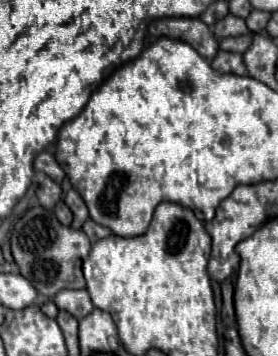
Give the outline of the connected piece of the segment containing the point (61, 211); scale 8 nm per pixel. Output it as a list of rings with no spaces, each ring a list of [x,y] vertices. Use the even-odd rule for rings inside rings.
[[[63,201],[57,203],[55,215],[57,215],[57,219],[59,219],[63,225],[71,225],[71,223],[73,223],[73,213],[71,213],[71,209],[69,209]]]

